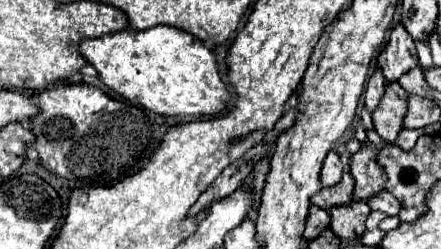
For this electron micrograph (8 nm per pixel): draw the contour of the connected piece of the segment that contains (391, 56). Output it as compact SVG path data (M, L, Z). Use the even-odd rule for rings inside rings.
M401 23L393 27L385 49L377 57L377 65L387 83L397 81L401 75L405 75L405 71L411 71L419 65L415 43Z

